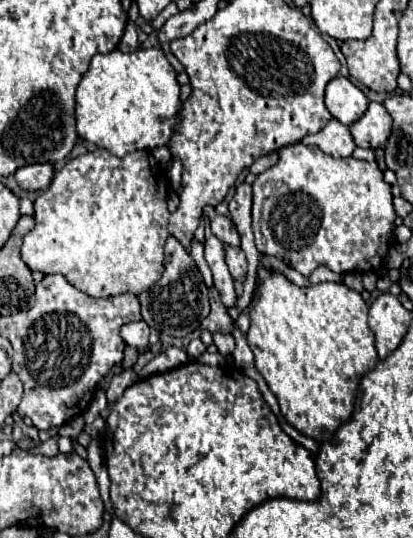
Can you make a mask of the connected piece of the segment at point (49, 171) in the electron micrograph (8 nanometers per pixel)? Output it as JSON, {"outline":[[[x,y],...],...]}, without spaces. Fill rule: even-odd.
{"outline":[[[34,163],[20,167],[16,171],[16,181],[26,191],[40,191],[50,185],[54,177],[54,167],[50,163]]]}

